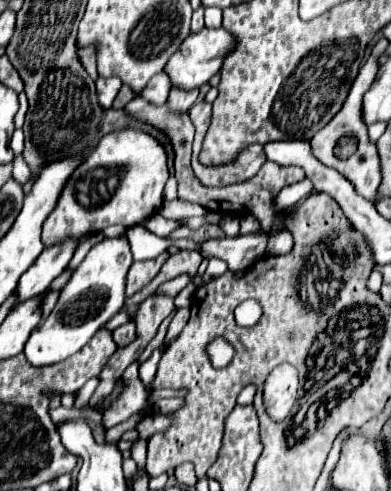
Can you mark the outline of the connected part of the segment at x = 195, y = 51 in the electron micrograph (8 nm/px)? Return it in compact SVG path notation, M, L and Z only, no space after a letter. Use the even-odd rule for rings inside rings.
M204 27L204 29L196 31L196 33L190 33L186 37L186 41L182 41L180 49L170 57L164 71L172 79L174 87L180 87L180 89L202 87L204 83L208 83L220 71L224 59L228 57L228 53L232 49L234 49L234 37L224 27L218 27L218 29Z

